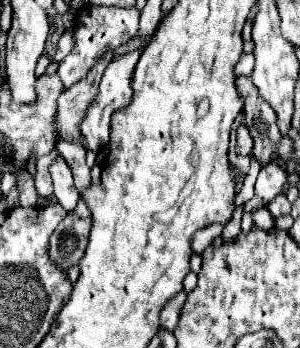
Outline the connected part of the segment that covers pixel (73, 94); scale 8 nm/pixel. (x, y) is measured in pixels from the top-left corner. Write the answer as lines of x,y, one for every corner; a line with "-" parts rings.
137,36
131,38
127,44
123,44
115,52
111,52
103,60
99,60
81,82
73,84
71,88
67,88
59,96
57,114
55,114
55,130
59,134
59,140
75,140
75,142
83,144
83,136
79,136
79,124
99,92
99,80
103,76
103,70
113,60
113,56
131,52
135,48
141,48
141,46
145,46
143,40
139,40

